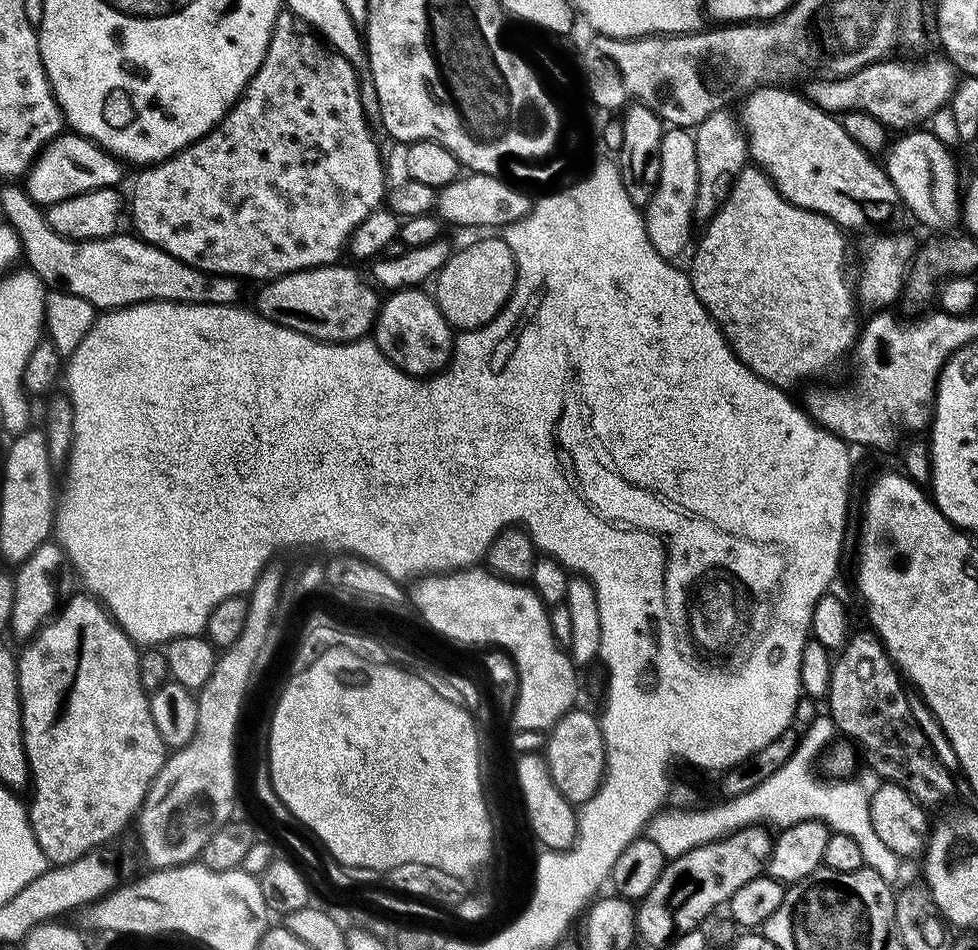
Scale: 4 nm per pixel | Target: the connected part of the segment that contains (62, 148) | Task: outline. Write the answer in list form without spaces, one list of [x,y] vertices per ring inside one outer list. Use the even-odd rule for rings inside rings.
[[[65,130],[36,155],[32,167],[22,180],[22,187],[35,204],[47,206],[54,202],[66,202],[74,194],[86,194],[99,188],[116,188],[124,176],[125,165],[102,146],[77,132]]]

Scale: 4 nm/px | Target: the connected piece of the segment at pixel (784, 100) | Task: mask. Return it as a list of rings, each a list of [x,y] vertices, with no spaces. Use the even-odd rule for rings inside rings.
[[[761,86],[747,93],[738,111],[738,121],[747,137],[747,155],[755,167],[772,179],[772,185],[794,206],[822,214],[845,230],[872,230],[884,226],[888,219],[896,220],[902,213],[900,195],[894,190],[887,172],[865,148],[860,148],[840,125],[833,113],[816,107],[807,95],[791,92],[788,86]]]

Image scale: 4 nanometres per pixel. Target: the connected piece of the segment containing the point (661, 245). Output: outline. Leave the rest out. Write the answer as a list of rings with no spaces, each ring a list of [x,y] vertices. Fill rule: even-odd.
[[[669,127],[663,133],[660,146],[660,169],[658,170],[658,182],[654,194],[650,198],[648,204],[643,205],[642,215],[644,225],[646,226],[646,234],[650,238],[650,242],[654,246],[654,250],[658,250],[658,254],[663,260],[675,261],[676,256],[680,256],[684,252],[684,247],[693,239],[692,228],[694,228],[693,214],[695,204],[695,195],[698,191],[698,167],[695,158],[695,138],[693,133],[686,128]]]

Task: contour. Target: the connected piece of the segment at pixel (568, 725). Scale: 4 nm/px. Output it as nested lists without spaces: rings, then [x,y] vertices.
[[[567,712],[547,733],[542,757],[548,765],[554,786],[573,806],[585,804],[600,788],[606,770],[606,746],[600,729],[600,721],[588,712]]]

